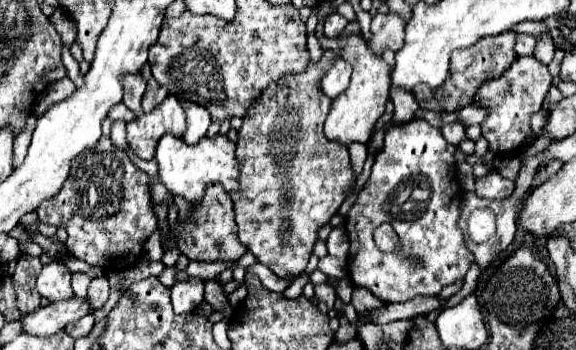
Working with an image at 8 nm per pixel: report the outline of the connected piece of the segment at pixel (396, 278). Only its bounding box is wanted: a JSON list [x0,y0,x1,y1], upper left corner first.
[345,120,473,302]

